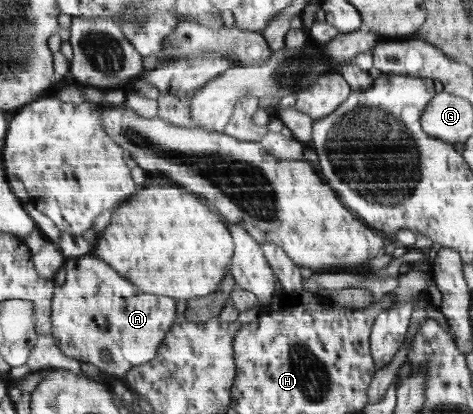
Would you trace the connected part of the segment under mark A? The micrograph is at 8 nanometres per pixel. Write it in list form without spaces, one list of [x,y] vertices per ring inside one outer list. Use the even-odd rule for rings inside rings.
[[[88,255],[76,259],[68,259],[68,262],[64,265],[64,267],[66,268],[65,282],[62,286],[57,287],[55,290],[55,298],[53,299],[53,314],[51,317],[53,330],[51,334],[55,338],[56,342],[58,342],[60,350],[62,350],[62,352],[64,352],[68,358],[72,358],[72,360],[78,360],[80,362],[88,362],[88,364],[93,364],[100,370],[103,378],[108,380],[125,379],[127,373],[129,373],[134,367],[139,367],[140,365],[146,364],[147,362],[150,362],[150,360],[156,358],[160,345],[164,342],[164,339],[167,338],[168,332],[172,331],[172,329],[175,327],[176,299],[170,296],[158,296],[145,293],[144,289],[136,286],[136,284],[134,284],[131,280],[120,276],[120,273],[116,272],[115,268],[112,268],[110,264],[107,264],[106,261],[101,260],[98,257]],[[104,351],[109,354],[108,361],[102,360],[102,352]]]

